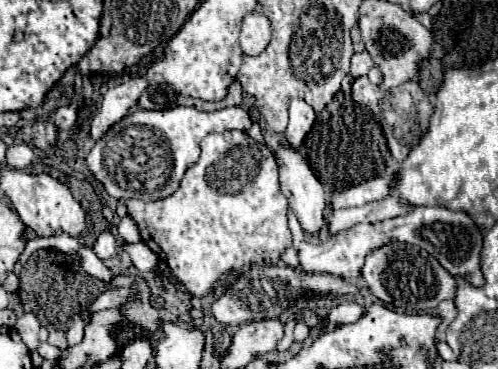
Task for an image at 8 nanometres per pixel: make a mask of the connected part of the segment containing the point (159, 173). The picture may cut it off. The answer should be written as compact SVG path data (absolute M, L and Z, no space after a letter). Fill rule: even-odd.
M173 107L165 111L137 109L115 123L95 143L87 155L87 167L111 197L155 201L179 187L185 169L199 159L199 141L205 135L227 129L247 131L249 127L251 119L243 107L225 107L213 113L197 111L195 107Z

